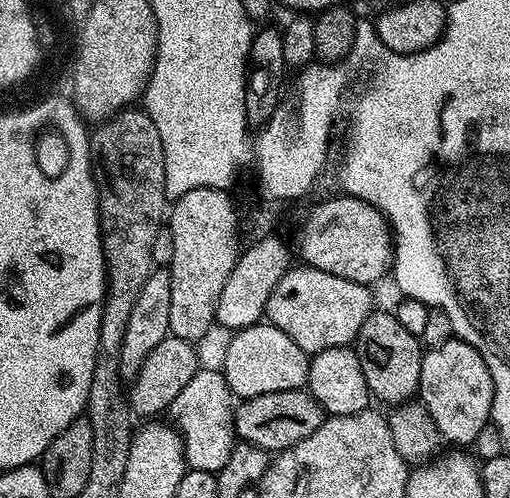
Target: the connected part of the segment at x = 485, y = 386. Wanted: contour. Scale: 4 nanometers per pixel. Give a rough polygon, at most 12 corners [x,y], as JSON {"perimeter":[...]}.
{"perimeter":[[458,337],[421,361],[418,398],[440,436],[474,444],[493,377]]}

